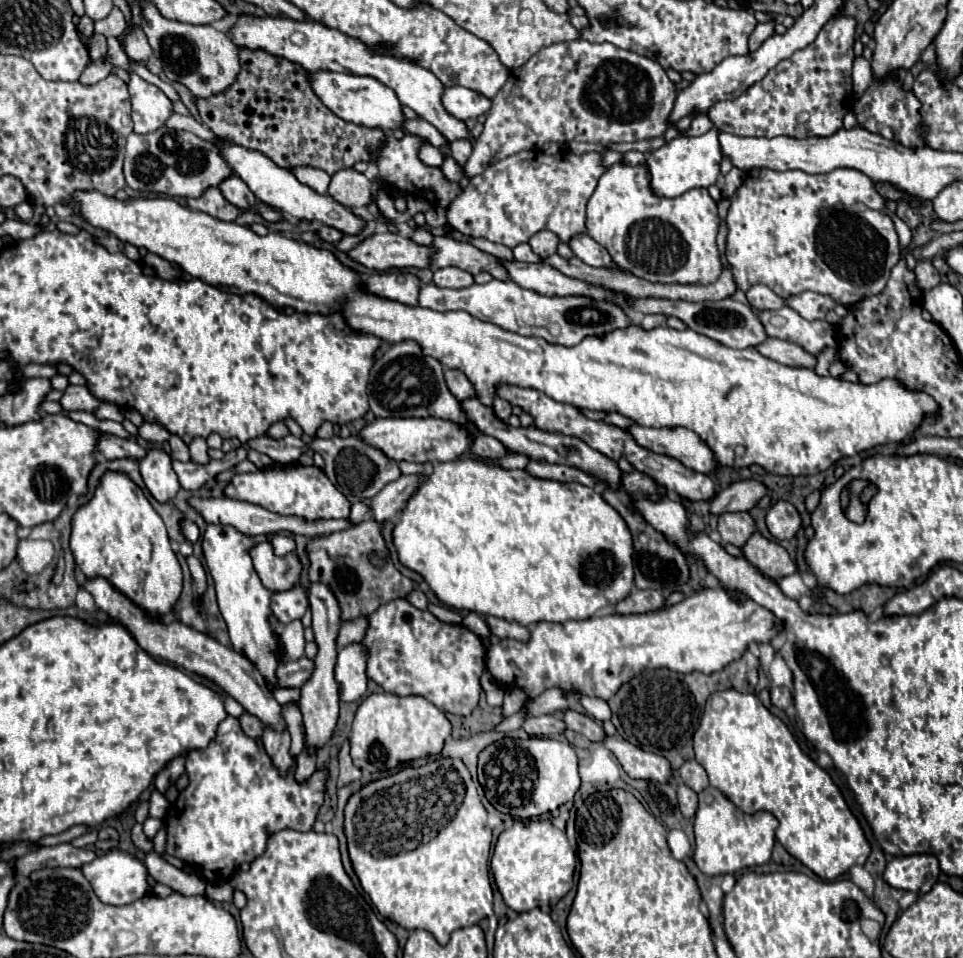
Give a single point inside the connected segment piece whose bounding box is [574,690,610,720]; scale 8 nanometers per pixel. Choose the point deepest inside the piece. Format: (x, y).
(599, 709)

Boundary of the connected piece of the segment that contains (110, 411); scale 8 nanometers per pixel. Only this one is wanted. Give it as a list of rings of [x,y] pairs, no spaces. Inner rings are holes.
[[[102,402],[94,416],[96,418],[106,418],[106,420],[116,420],[116,422],[122,422],[124,420],[122,408],[118,408],[116,404],[110,404],[110,402]]]

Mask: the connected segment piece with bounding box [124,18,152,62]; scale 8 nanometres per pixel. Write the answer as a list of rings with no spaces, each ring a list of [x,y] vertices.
[[[134,18],[134,30],[126,34],[126,44],[124,44],[124,52],[138,60],[138,62],[146,62],[152,56],[152,48],[146,40],[146,34],[140,30],[140,22],[138,18]]]

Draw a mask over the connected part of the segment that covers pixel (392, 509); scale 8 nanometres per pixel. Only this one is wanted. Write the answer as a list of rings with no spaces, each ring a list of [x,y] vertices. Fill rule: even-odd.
[[[400,476],[398,480],[390,482],[378,496],[368,500],[370,514],[376,522],[384,522],[394,518],[406,504],[406,500],[412,496],[412,492],[418,488],[418,476]]]

